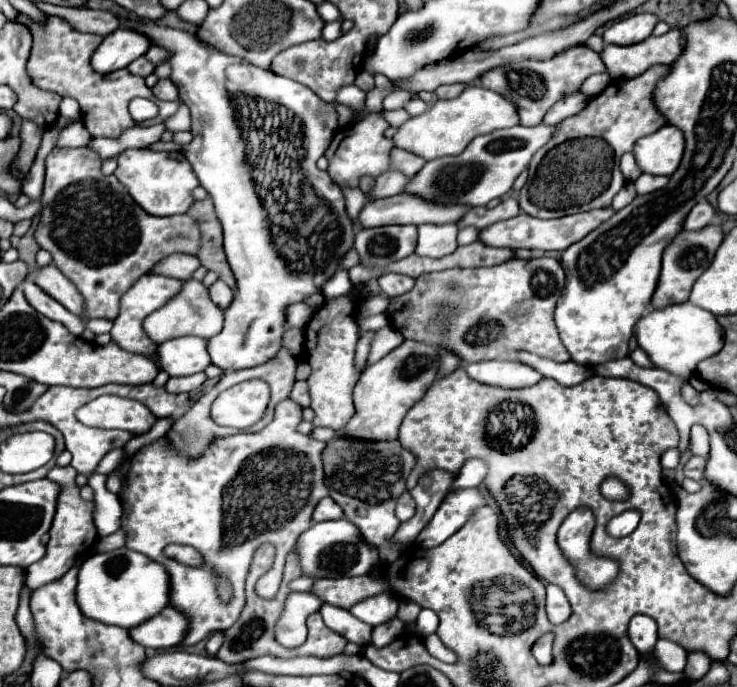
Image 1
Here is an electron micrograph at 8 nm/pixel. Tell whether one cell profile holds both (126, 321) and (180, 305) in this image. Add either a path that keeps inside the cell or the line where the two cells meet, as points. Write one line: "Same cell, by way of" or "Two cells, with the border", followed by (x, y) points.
Two cells, with the border (159, 344), (149, 340), (149, 335), (144, 329), (143, 322), (148, 315), (164, 307), (172, 297), (180, 293), (185, 282)

